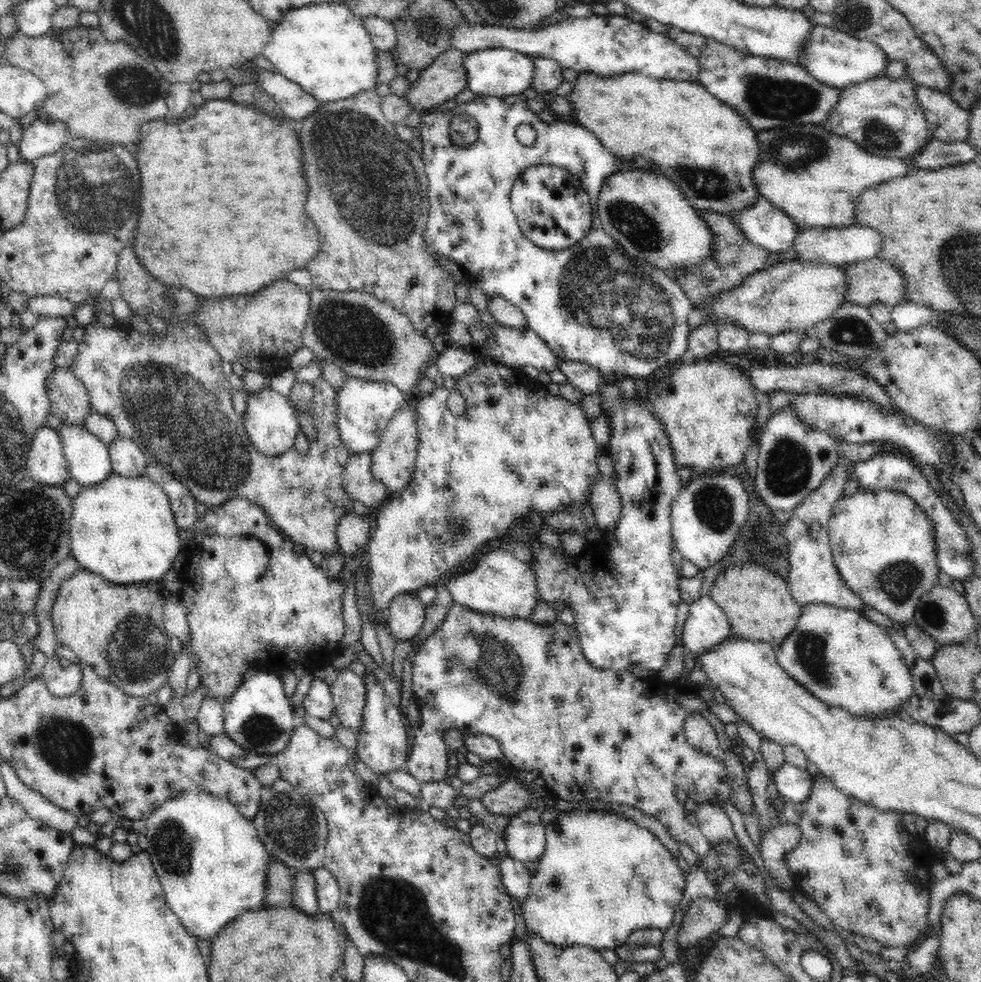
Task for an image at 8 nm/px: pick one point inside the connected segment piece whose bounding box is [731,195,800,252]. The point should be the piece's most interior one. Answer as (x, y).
(763, 224)

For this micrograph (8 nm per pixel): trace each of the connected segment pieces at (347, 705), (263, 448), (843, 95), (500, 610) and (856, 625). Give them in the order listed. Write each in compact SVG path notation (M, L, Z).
M352 669L340 670L331 684L331 693L341 724L357 733L363 721L364 705L367 702L364 679L352 672Z
M270 387L249 393L243 423L257 451L271 457L283 455L288 449L291 449L294 446L297 432L301 428L288 397L282 396Z
M882 76L841 88L838 104L830 112L828 120L819 126L828 130L828 133L854 140L860 148L874 156L911 157L919 154L924 144L934 139L916 91L918 84L911 77L894 80Z
M500 547L486 551L471 569L452 575L445 587L454 603L472 611L498 615L505 619L527 619L536 604L542 602L535 572L524 561Z
M808 604L795 630L776 649L777 661L788 675L824 704L843 708L856 718L904 714L903 704L914 691L910 668L887 630L856 610Z

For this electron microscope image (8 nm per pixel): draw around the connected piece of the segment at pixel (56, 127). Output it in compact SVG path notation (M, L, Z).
M39 119L23 130L21 140L17 142L20 158L32 162L60 150L68 134L68 127L64 123Z

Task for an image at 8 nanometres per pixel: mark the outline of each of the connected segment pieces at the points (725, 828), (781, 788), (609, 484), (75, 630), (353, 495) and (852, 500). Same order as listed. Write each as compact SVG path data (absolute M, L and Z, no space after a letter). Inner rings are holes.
M696 805L695 816L699 831L710 841L711 845L720 842L738 843L736 833L728 815L720 805Z
M785 762L774 773L771 781L784 800L804 802L810 796L814 779L807 769L802 770Z
M600 475L600 480L592 485L592 504L590 504L600 532L612 532L620 522L620 494L612 477Z
M78 569L72 576L62 581L60 585L56 601L52 608L52 620L55 628L56 638L60 645L68 646L73 650L78 658L79 664L90 664L95 669L98 676L102 676L104 680L110 680L118 688L135 697L147 697L154 694L166 682L169 668L174 662L174 653L170 649L170 635L166 631L164 624L165 598L158 592L158 587L146 583L138 583L135 585L119 585L106 582L100 576L88 572L88 570Z
M371 452L350 455L342 474L342 484L353 502L362 502L369 509L382 505L391 495L372 475Z
M890 489L858 490L852 496L842 496L833 507L829 520L829 540L836 568L852 592L864 605L885 614L894 622L912 621L919 600L931 594L931 588L939 585L936 574L940 570L936 544L936 526L927 512L920 509L906 493Z

